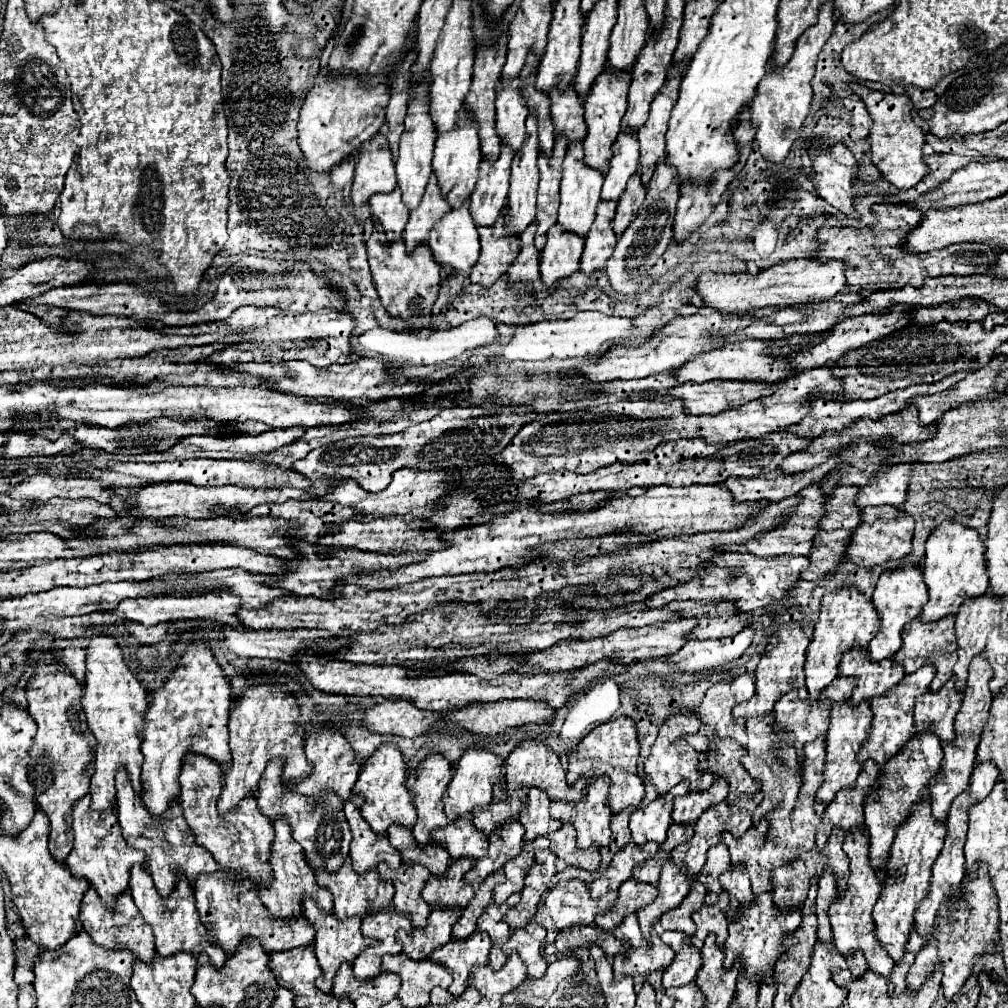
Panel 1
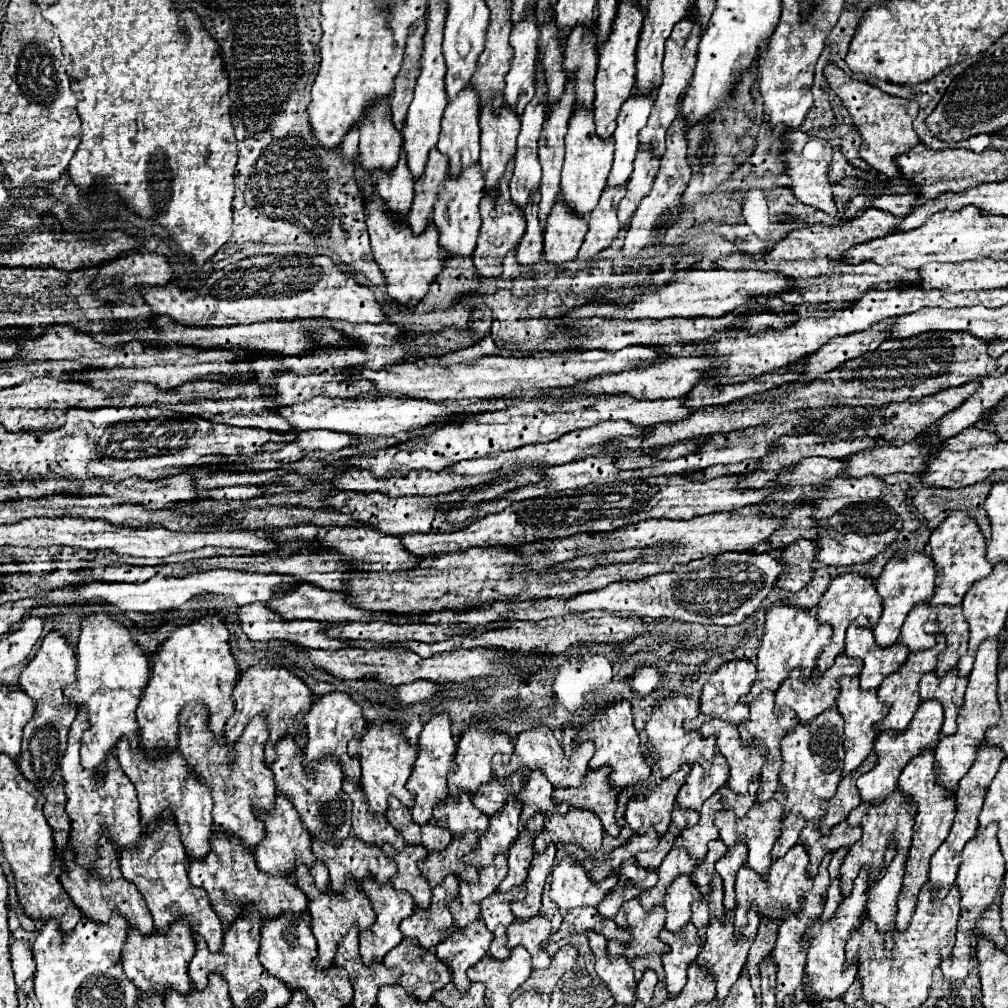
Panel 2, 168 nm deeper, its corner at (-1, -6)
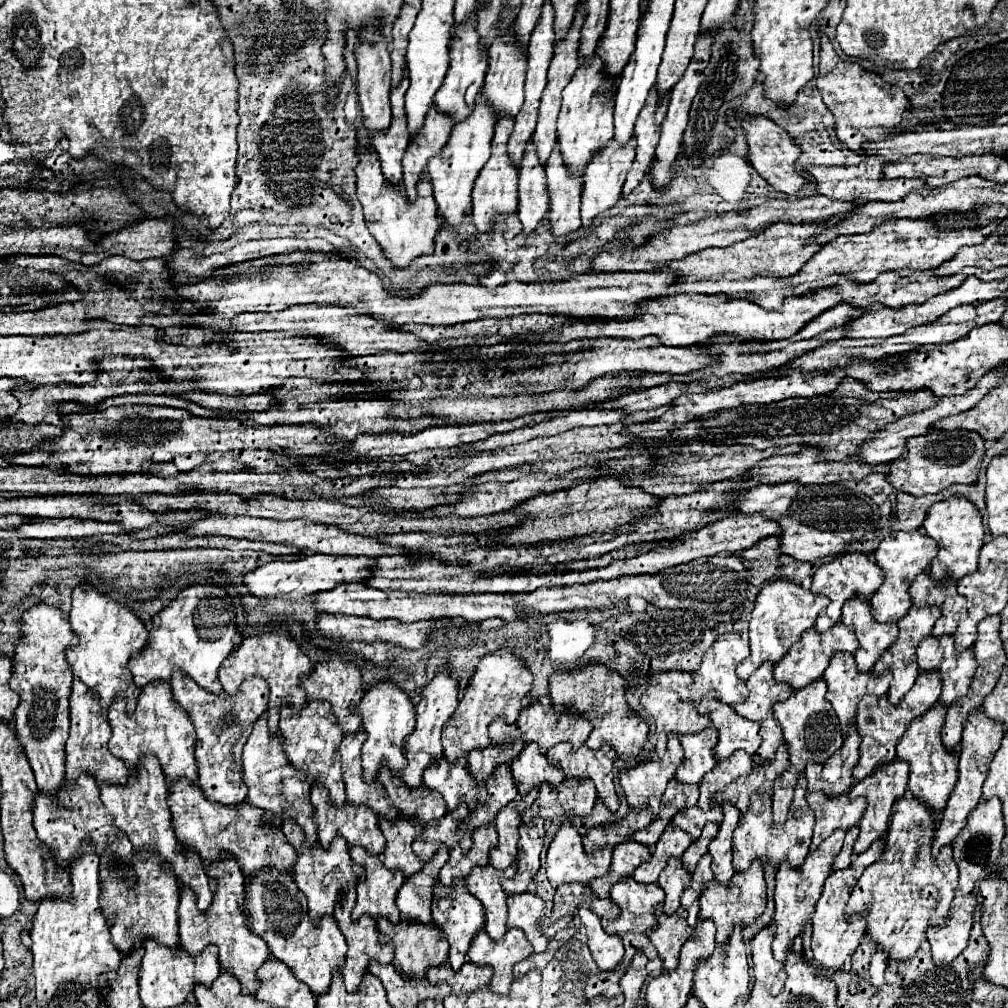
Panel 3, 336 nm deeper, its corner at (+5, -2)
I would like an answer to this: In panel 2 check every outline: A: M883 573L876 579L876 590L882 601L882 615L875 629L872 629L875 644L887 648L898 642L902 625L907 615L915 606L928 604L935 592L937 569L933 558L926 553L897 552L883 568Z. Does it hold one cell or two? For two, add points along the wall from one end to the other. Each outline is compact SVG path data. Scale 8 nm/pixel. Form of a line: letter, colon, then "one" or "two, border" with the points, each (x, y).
A: one

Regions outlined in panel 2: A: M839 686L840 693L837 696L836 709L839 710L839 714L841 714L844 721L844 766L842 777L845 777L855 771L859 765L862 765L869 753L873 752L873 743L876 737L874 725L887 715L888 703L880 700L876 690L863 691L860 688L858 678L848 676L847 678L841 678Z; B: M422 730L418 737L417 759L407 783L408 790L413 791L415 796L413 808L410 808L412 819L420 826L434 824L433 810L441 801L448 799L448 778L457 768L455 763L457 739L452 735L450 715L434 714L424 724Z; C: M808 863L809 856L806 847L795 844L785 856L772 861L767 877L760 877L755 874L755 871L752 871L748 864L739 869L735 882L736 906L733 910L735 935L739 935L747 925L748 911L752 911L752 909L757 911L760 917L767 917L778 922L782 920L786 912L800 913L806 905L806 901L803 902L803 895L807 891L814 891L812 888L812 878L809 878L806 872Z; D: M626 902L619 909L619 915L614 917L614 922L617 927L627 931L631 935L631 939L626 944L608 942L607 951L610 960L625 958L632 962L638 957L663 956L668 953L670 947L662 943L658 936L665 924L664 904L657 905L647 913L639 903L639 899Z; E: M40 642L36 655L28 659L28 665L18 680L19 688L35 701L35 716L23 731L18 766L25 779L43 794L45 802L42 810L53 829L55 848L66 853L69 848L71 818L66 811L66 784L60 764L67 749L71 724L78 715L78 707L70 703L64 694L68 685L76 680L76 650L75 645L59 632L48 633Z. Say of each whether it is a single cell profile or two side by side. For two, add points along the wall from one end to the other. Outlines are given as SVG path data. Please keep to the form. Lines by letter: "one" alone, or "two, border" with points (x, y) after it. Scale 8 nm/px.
A: one
B: one
C: one
D: one
E: one

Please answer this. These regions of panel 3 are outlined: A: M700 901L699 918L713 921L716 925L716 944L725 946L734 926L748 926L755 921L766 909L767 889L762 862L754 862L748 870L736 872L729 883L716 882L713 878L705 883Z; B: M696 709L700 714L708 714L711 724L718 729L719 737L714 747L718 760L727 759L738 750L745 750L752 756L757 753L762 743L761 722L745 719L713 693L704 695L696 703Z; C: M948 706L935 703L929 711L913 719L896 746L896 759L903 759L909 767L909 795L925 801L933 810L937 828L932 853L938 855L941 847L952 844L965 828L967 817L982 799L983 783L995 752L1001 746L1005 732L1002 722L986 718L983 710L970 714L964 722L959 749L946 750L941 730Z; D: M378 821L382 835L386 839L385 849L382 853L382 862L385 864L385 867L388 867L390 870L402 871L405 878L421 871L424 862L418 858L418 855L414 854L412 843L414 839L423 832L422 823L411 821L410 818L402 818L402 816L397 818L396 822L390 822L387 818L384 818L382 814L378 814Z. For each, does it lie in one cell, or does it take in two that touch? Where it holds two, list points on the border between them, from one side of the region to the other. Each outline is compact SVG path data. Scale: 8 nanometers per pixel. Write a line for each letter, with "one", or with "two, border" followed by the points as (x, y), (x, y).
A: one
B: one
C: two, border (959, 749), (957, 779), (948, 795), (937, 823)
D: one

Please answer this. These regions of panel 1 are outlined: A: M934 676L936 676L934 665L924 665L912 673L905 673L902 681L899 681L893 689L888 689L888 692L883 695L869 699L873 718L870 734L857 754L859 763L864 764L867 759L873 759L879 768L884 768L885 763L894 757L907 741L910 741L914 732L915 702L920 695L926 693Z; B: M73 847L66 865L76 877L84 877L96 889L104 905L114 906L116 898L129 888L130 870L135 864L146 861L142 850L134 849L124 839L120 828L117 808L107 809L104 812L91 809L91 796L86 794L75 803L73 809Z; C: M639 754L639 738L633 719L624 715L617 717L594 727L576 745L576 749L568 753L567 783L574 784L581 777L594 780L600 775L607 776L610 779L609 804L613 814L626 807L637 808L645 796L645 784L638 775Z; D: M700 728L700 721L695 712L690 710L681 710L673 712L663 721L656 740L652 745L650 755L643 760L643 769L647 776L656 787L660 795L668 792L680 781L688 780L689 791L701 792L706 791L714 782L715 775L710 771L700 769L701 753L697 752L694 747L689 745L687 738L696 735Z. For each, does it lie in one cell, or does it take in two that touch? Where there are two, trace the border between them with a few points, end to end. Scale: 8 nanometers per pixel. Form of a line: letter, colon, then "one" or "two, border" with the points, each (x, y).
A: one
B: one
C: one
D: one

